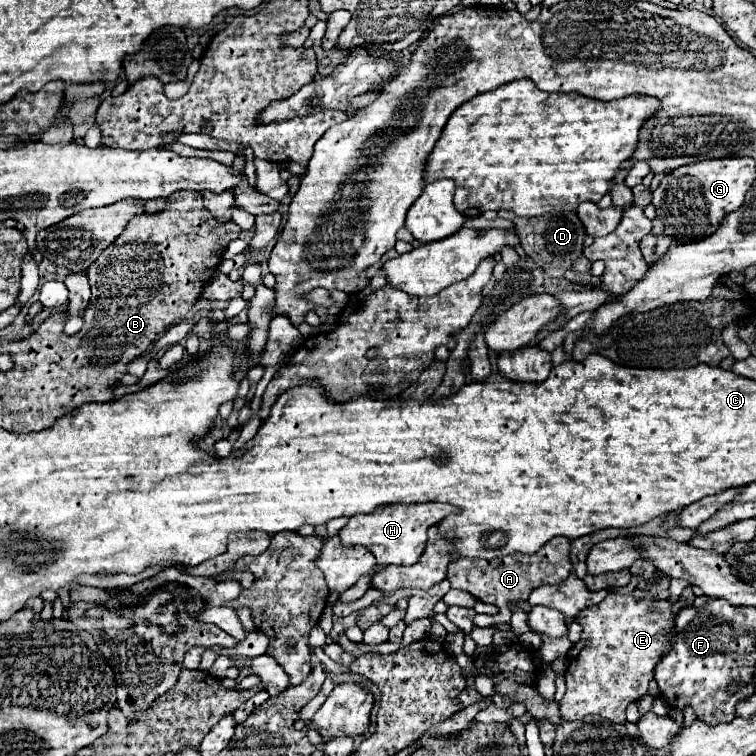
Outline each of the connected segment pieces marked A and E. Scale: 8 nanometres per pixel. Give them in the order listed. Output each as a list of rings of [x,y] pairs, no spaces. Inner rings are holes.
[[[565,537],[551,539],[541,551],[533,555],[509,555],[505,559],[457,559],[449,565],[447,581],[453,589],[461,589],[471,593],[477,601],[493,603],[499,609],[505,609],[509,601],[527,601],[531,591],[541,585],[559,585],[567,579],[571,571],[569,561],[569,545],[571,541]]]
[[[609,595],[599,605],[581,611],[575,621],[583,627],[583,633],[567,655],[567,693],[559,703],[559,715],[563,721],[575,721],[597,713],[623,725],[627,723],[627,705],[647,693],[655,665],[667,655],[663,649],[675,625],[671,605],[667,601],[637,603],[633,599],[615,603]]]

